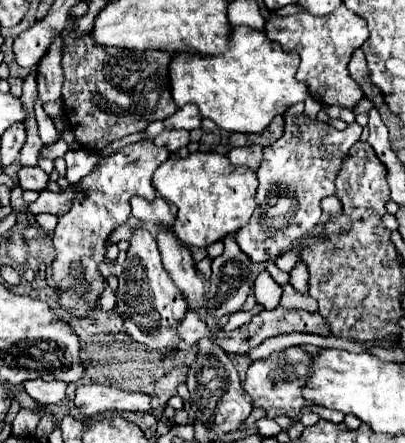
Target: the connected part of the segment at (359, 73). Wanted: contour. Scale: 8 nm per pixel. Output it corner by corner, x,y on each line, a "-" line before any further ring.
360,49
354,51
350,63
348,63
348,71
350,71
350,77
362,87
362,91
366,93
368,99
374,99
372,91
376,91
376,87
370,83
368,79
368,67
366,67
366,59
364,59
364,53

